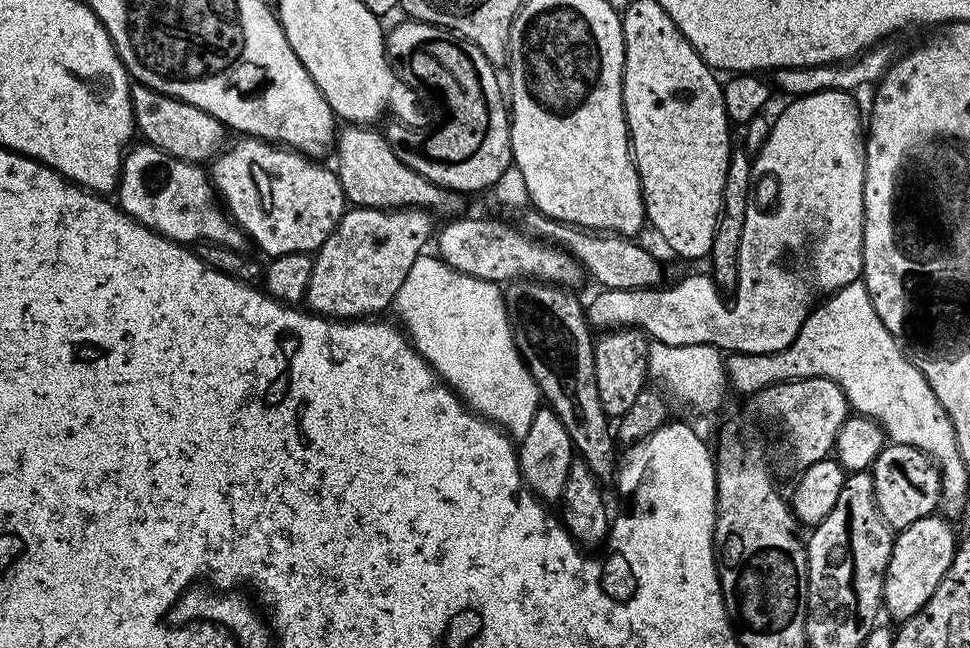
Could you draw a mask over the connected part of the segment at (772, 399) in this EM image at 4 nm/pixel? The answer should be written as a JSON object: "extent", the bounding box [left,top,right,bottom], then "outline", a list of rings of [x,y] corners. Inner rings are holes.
{"extent":[755,378,850,469],"outline":[[[806,378],[790,380],[787,384],[772,384],[755,393],[755,400],[758,411],[769,412],[780,423],[788,439],[788,448],[801,469],[819,460],[829,459],[836,446],[838,430],[850,415],[846,394],[834,382],[830,382],[830,378]]]}

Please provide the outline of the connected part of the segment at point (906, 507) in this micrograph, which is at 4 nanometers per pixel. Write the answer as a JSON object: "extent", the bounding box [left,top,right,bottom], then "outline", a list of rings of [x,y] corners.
{"extent":[872,443,940,530],"outline":[[[889,443],[872,463],[876,505],[888,527],[899,530],[933,515],[940,502],[940,469],[922,450],[905,444]]]}

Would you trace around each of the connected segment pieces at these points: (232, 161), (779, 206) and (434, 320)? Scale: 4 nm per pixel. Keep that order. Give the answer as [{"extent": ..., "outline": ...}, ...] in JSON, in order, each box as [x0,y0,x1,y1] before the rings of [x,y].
[{"extent":[210,138,346,258],"outline":[[[255,138],[237,140],[240,141],[233,148],[225,147],[210,164],[210,179],[228,215],[243,230],[245,237],[251,243],[253,240],[268,258],[285,256],[291,252],[315,254],[322,242],[330,238],[346,211],[340,177],[331,167],[323,168],[320,165],[323,163],[304,156],[301,152],[293,152],[291,148]]]},{"extent":[585,92,866,356],"outline":[[[819,92],[809,96],[798,96],[789,103],[792,105],[773,122],[772,129],[769,130],[768,137],[765,138],[764,145],[760,148],[760,153],[752,160],[750,190],[746,202],[746,226],[742,226],[738,282],[734,293],[736,301],[733,302],[729,312],[724,312],[717,318],[716,324],[714,324],[714,298],[708,294],[710,278],[707,273],[704,273],[692,274],[668,288],[658,286],[637,288],[634,291],[601,289],[597,291],[598,294],[592,302],[587,303],[585,315],[589,325],[602,332],[618,327],[636,327],[649,339],[664,342],[670,346],[714,345],[715,348],[721,349],[725,353],[741,352],[751,356],[765,356],[771,352],[786,350],[786,346],[790,346],[790,342],[794,342],[798,330],[802,330],[802,322],[806,322],[806,318],[812,313],[812,309],[816,307],[817,303],[831,296],[842,286],[861,279],[864,271],[864,146],[866,136],[862,131],[862,112],[860,116],[860,108],[852,99],[853,97],[847,92]]]},{"extent":[394,254,542,438],"outline":[[[422,254],[416,259],[414,266],[410,266],[410,274],[406,274],[406,282],[402,282],[402,290],[398,290],[398,294],[396,295],[394,312],[400,315],[401,321],[399,320],[399,323],[402,325],[403,331],[416,348],[418,355],[440,375],[440,379],[443,380],[477,416],[483,416],[485,420],[499,424],[500,427],[513,438],[524,436],[526,430],[530,430],[530,422],[534,422],[534,414],[542,407],[542,397],[540,387],[536,385],[534,378],[528,373],[528,367],[524,365],[524,360],[520,357],[520,351],[516,349],[516,337],[514,335],[512,321],[508,319],[508,306],[504,302],[501,285],[490,280],[479,280],[473,276],[462,274],[458,270],[450,267],[449,264],[445,264],[439,255],[428,255],[429,254]]]}]

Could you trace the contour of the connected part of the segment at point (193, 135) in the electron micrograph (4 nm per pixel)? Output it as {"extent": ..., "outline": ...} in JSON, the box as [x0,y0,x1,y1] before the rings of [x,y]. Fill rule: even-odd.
{"extent":[132,84,226,162],"outline":[[[136,84],[132,89],[132,113],[136,118],[139,135],[144,135],[141,137],[147,143],[161,148],[174,158],[208,162],[225,147],[226,129],[218,118],[214,118],[198,106],[190,106],[190,102],[164,96],[158,90],[147,88],[144,84]]]}

